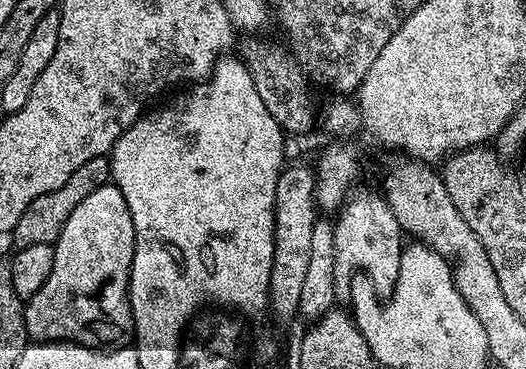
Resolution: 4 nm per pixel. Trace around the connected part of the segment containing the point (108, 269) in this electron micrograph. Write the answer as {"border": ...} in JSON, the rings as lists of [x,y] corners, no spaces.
{"border":[[[113,183],[101,185],[64,223],[64,231],[54,245],[52,275],[44,287],[25,302],[26,336],[31,342],[70,341],[89,349],[120,349],[135,336],[134,316],[130,310],[130,268],[134,258],[132,215],[124,195]]]}

